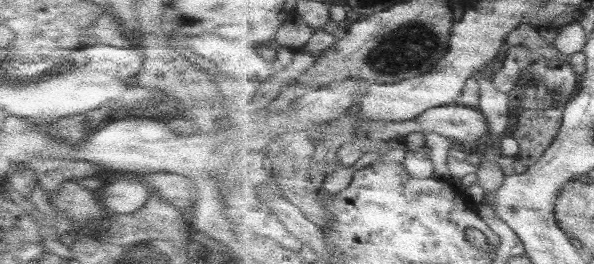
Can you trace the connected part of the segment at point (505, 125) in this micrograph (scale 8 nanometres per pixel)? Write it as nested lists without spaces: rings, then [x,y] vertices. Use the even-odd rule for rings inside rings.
[[[489,66],[476,77],[480,84],[480,104],[477,106],[490,122],[490,137],[501,137],[511,125],[511,98],[494,86],[494,71]]]

